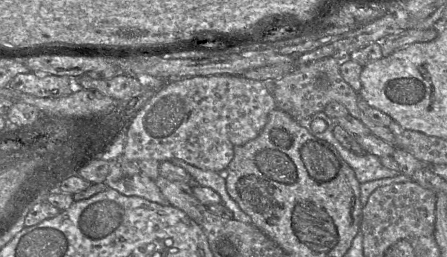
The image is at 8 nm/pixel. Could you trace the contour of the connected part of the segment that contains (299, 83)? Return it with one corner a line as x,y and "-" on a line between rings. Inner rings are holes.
328,57
298,67
274,82
273,97
276,108
287,112
295,120
301,120
324,111
330,102
339,102
346,107
349,114
359,119
372,134
395,145
395,137
391,130
383,125
377,125
370,120
359,108
359,93
356,92
342,77
340,63
342,60

